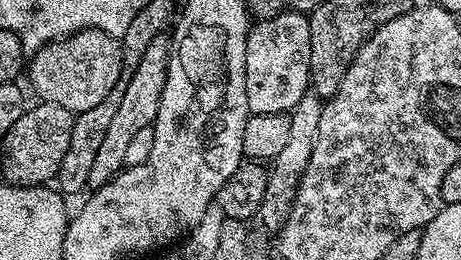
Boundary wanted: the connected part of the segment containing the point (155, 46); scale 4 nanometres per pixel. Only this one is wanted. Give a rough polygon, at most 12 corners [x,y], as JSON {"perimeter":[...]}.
{"perimeter":[[151,39],[91,166],[88,188],[126,168],[126,150],[159,115],[171,41]]}

